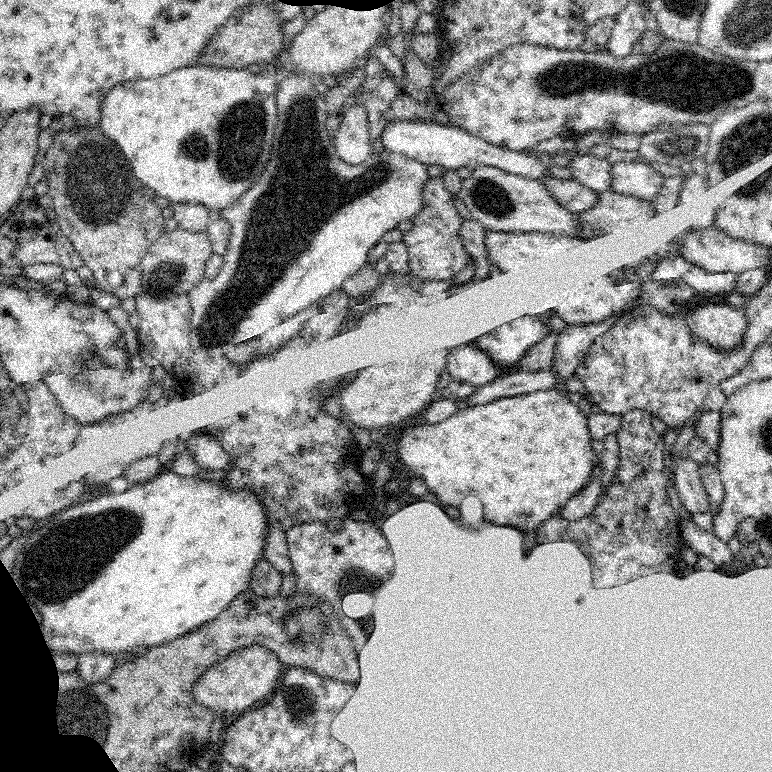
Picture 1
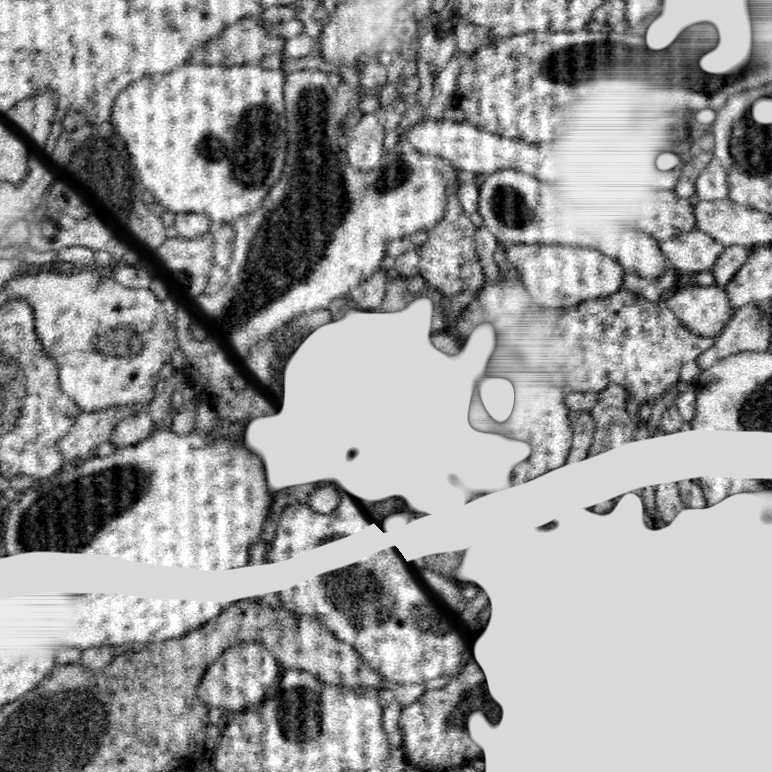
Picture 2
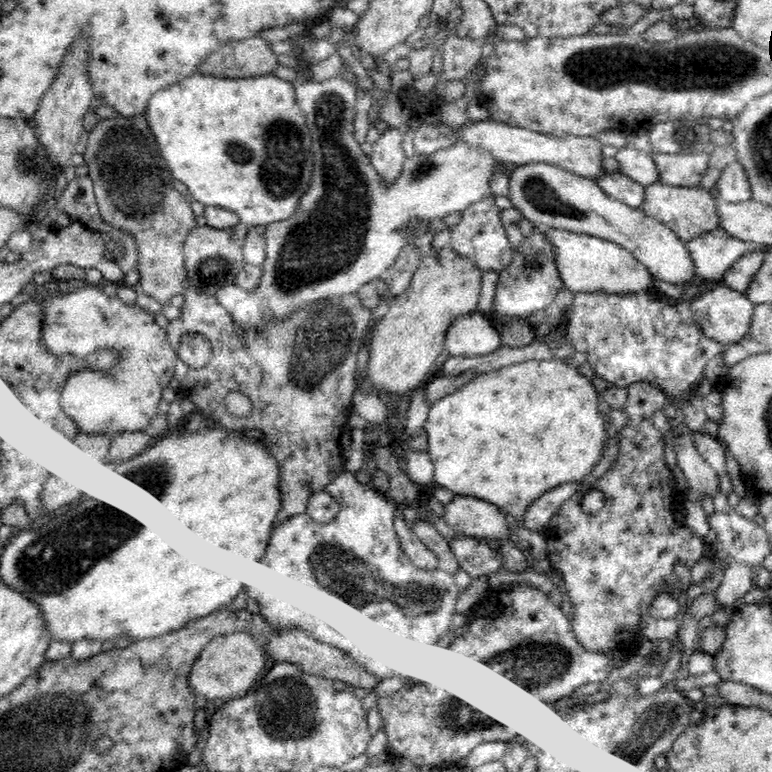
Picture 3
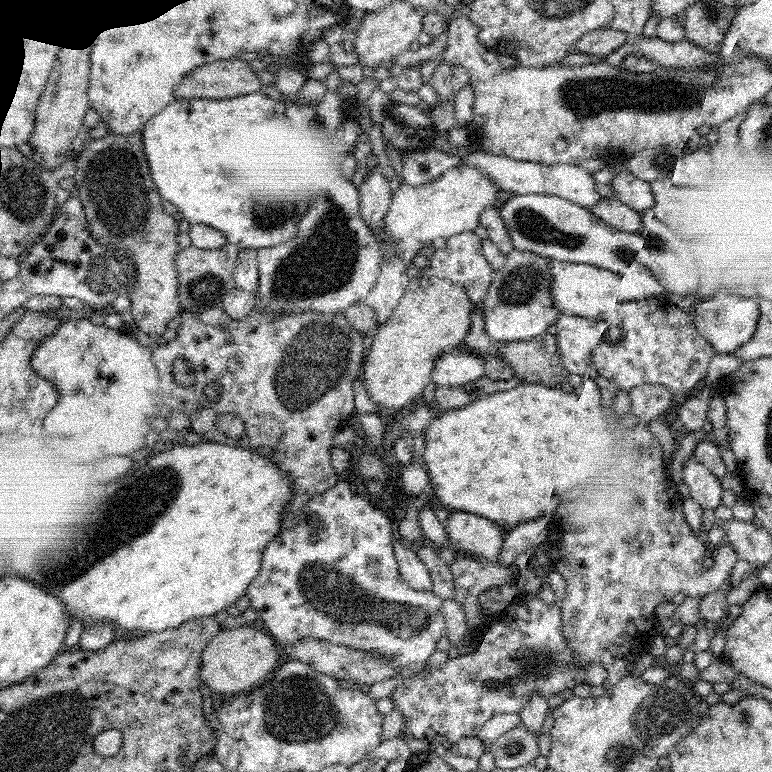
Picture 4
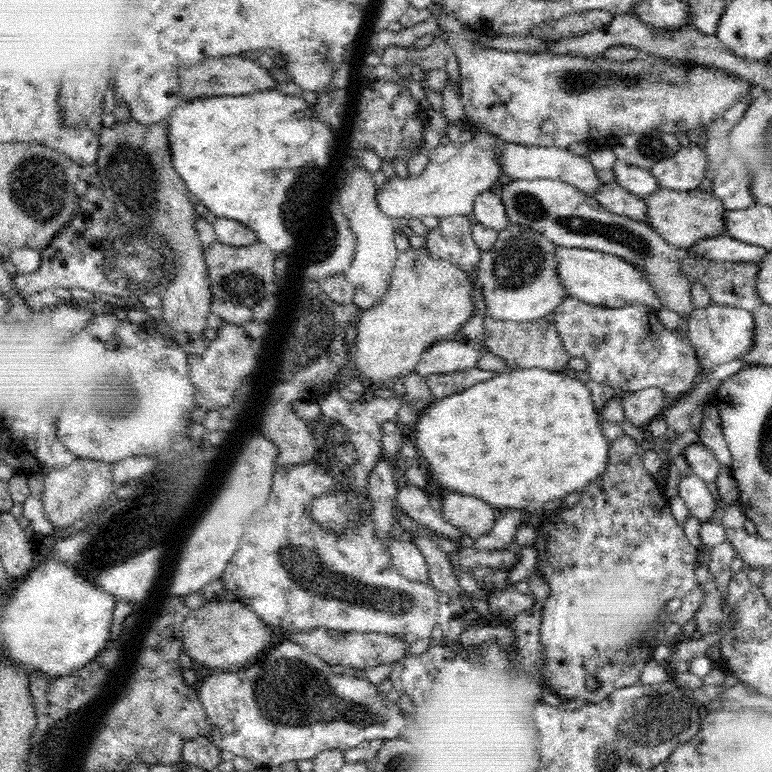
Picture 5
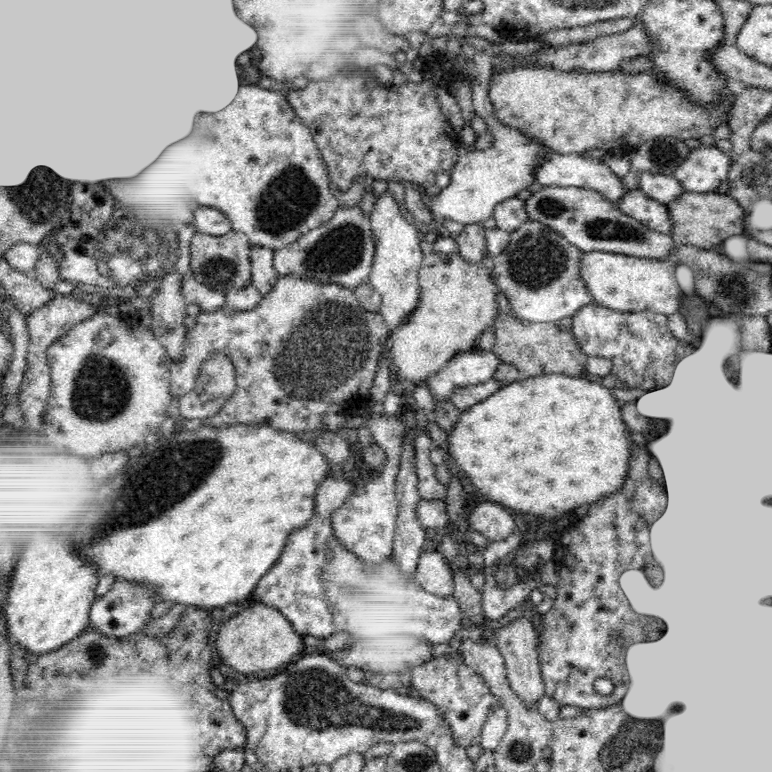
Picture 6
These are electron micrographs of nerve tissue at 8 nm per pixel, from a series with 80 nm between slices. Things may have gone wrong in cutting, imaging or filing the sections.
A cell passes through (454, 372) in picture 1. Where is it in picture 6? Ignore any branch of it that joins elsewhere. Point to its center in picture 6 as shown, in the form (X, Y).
(473, 367)

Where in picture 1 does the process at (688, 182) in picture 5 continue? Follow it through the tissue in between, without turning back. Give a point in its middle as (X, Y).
(638, 179)

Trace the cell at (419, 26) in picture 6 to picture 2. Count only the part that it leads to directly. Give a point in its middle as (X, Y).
(354, 28)

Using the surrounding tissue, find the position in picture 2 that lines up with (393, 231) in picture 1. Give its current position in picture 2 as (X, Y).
(401, 242)

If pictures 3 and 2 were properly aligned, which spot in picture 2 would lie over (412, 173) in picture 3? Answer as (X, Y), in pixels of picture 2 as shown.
(388, 177)

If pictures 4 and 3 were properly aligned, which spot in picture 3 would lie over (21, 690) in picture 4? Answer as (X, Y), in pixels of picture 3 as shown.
(18, 692)

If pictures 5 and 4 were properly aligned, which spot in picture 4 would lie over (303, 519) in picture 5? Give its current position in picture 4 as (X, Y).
(328, 541)

